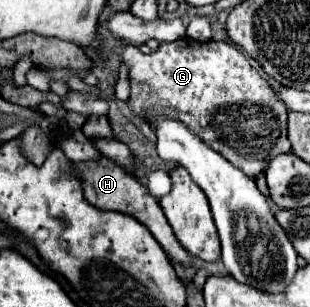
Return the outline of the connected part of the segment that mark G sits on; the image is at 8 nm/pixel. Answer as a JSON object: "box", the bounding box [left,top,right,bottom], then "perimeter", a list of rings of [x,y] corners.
{"box":[117,38,291,178],"perimeter":[[[181,38],[179,42],[161,44],[159,50],[151,54],[143,54],[135,46],[117,46],[117,54],[123,62],[129,64],[129,78],[131,78],[131,98],[129,106],[135,114],[149,118],[143,112],[143,104],[151,104],[165,114],[177,116],[185,126],[189,126],[197,136],[201,136],[213,150],[223,154],[225,158],[237,166],[249,178],[257,178],[261,172],[267,170],[269,162],[279,156],[291,152],[291,142],[287,138],[287,108],[275,96],[269,82],[249,64],[249,60],[229,42],[197,42],[191,38]]]}

